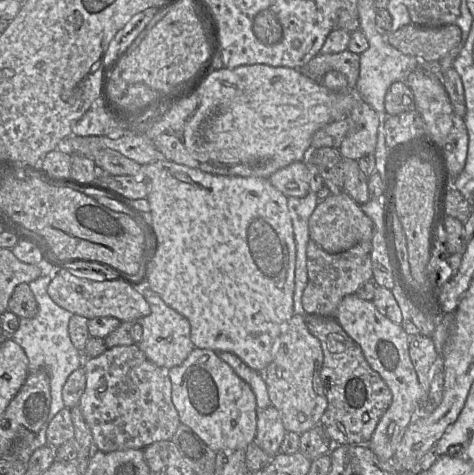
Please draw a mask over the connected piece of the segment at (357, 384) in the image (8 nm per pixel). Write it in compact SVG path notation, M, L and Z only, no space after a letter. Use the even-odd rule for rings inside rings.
M307 314L305 322L311 334L319 339L324 354L320 377L328 405L321 417L320 425L335 445L368 444L379 420L391 405L391 390L379 373L371 368L361 347L345 332L335 317Z

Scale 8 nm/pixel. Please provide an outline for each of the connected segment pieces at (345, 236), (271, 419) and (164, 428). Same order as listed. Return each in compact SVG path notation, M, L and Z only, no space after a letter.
M346 192L331 194L320 200L309 218L309 235L315 243L328 253L344 252L360 242L371 241L375 225Z
M273 405L258 411L255 443L270 457L281 452L285 433L280 412Z
M137 344L107 349L95 358L85 358L86 387L79 408L102 452L144 450L153 443L172 440L181 424L172 402L169 369L147 359Z

